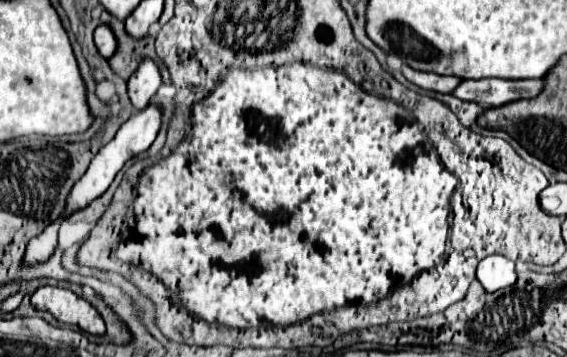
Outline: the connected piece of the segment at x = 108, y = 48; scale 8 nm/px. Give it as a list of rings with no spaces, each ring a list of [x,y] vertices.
[[[99,25],[93,33],[93,39],[95,39],[95,47],[99,51],[99,55],[103,57],[111,57],[115,53],[115,35],[113,31],[107,27],[107,25]]]

